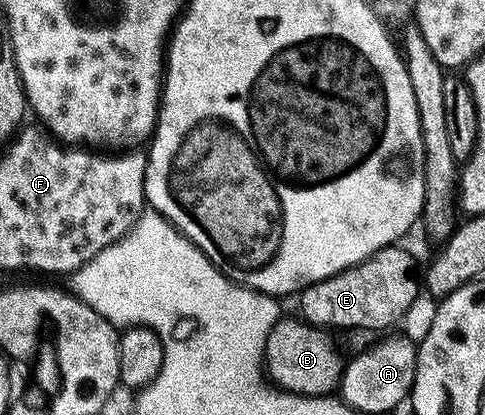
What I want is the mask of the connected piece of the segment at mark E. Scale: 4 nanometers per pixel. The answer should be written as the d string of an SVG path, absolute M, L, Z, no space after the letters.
M403 246L387 247L374 253L357 267L343 271L341 275L330 277L326 281L316 283L312 287L299 292L300 299L299 318L312 327L323 327L336 331L384 331L395 323L400 323L412 311L420 291L422 295L422 279L416 276L416 259L408 251L403 251Z

